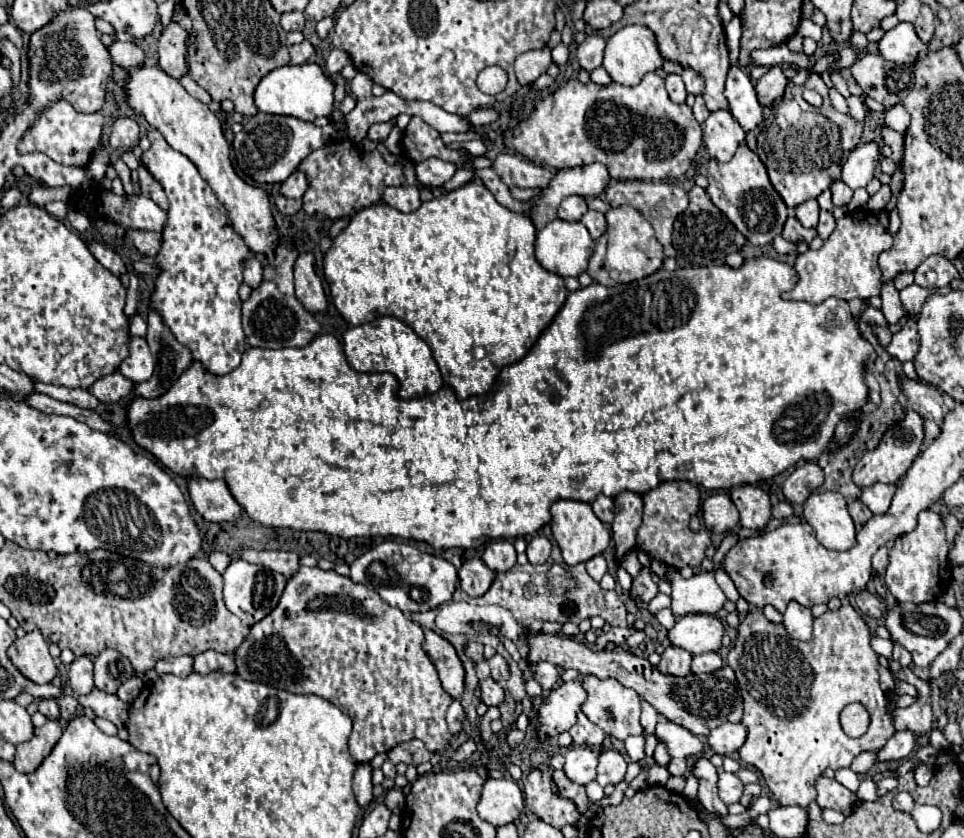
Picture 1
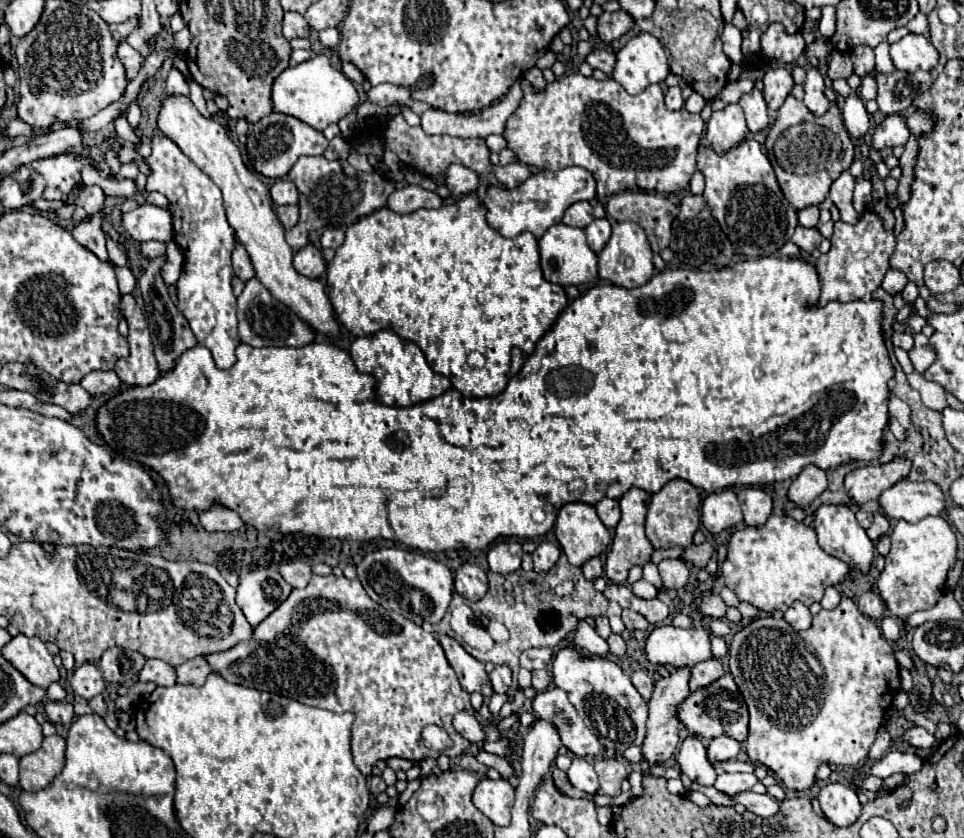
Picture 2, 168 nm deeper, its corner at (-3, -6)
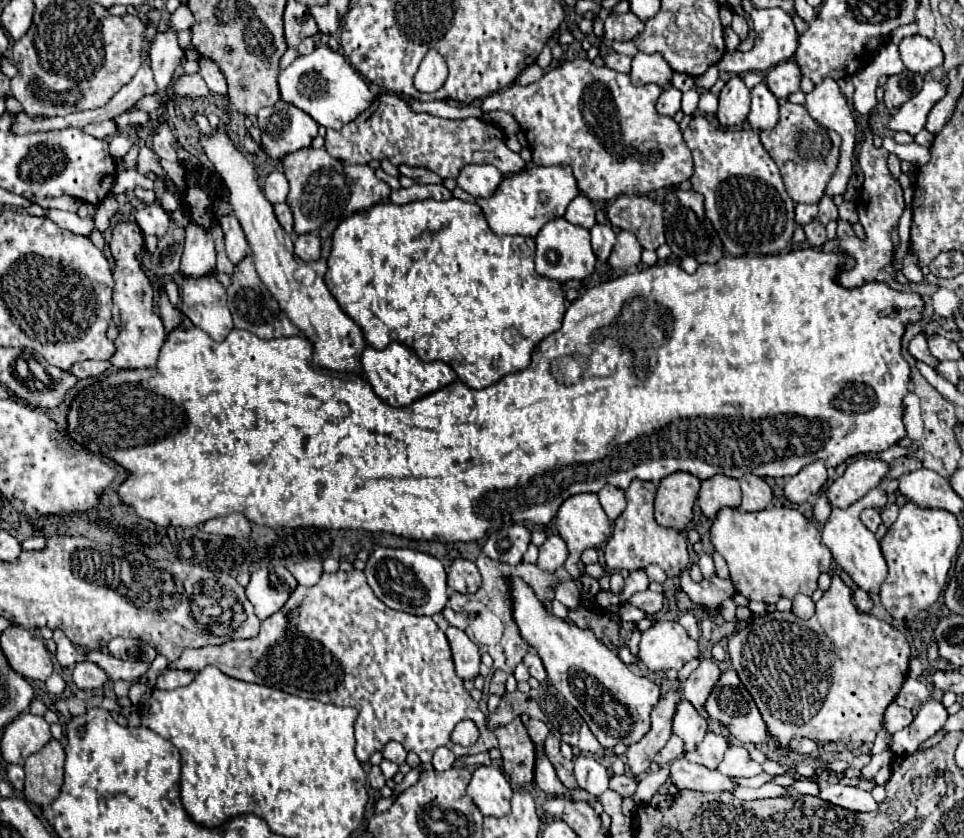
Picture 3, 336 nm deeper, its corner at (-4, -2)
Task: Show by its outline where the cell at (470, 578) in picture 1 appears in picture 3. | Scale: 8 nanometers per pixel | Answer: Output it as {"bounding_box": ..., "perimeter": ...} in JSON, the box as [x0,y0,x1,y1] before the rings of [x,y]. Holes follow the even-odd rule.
{"bounding_box":[448,559,482,595],"perimeter":[[[456,559],[448,571],[448,587],[452,591],[464,593],[464,595],[472,595],[478,591],[482,579],[478,573],[476,563],[468,561],[468,559]]]}

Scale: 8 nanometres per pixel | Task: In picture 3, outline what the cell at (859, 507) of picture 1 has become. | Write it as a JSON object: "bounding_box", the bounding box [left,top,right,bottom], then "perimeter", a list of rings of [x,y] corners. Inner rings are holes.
{"bounding_box":[860,509,882,533],"perimeter":[[[864,509],[864,511],[860,513],[860,519],[862,519],[862,523],[864,523],[872,533],[876,533],[878,525],[882,523],[878,509]]]}

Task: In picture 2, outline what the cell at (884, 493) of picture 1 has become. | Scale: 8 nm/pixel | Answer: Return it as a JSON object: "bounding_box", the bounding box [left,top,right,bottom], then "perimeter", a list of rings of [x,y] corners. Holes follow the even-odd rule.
{"bounding_box":[877,479,945,523],"perimeter":[[[903,479],[891,489],[883,491],[877,503],[887,519],[905,519],[909,523],[917,523],[927,515],[939,515],[945,509],[945,495],[931,481],[913,483]]]}

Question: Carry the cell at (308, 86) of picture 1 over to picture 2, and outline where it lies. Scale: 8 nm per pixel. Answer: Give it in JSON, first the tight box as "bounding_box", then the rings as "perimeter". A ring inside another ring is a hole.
{"bounding_box":[273,55,357,131],"perimeter":[[[317,55],[295,67],[287,67],[273,83],[273,111],[297,117],[317,131],[323,131],[331,123],[339,123],[339,119],[353,111],[357,103],[357,89],[341,71],[331,67],[325,55]]]}

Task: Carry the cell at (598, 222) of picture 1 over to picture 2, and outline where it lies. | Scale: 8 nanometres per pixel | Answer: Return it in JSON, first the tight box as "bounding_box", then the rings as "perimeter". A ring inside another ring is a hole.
{"bounding_box":[585,219,611,253],"perimeter":[[[593,219],[593,223],[589,223],[585,227],[585,233],[587,233],[587,243],[589,247],[599,253],[603,249],[603,245],[609,241],[611,237],[611,225],[607,219]]]}

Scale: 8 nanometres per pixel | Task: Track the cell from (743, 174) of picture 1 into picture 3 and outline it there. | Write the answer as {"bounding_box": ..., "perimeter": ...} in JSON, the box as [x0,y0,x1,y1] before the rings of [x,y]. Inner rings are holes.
{"bounding_box":[684,115,796,255],"perimeter":[[[694,115],[684,131],[684,141],[694,159],[694,173],[690,177],[692,189],[704,195],[704,211],[712,221],[724,251],[730,255],[758,255],[758,253],[780,253],[788,247],[796,229],[794,201],[784,189],[780,171],[768,151],[762,147],[760,137],[752,129],[722,129],[710,123],[704,115]]]}

